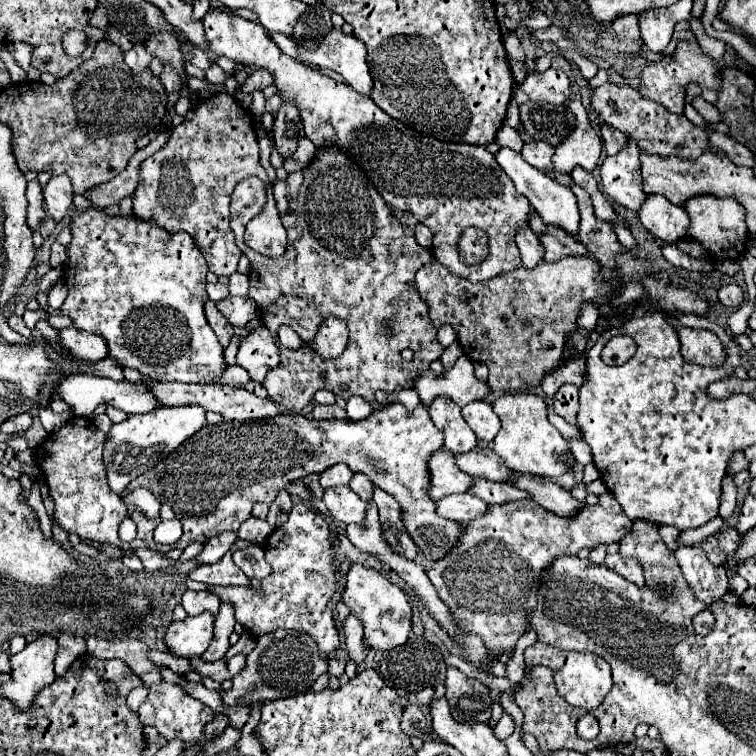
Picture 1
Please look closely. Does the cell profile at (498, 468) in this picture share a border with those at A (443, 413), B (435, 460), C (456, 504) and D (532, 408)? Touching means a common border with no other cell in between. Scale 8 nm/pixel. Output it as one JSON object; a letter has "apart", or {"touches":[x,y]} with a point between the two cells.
{"A":{"touches":[464,452]},"B":{"touches":[459,467]},"C":"apart","D":{"touches":[500,457]}}

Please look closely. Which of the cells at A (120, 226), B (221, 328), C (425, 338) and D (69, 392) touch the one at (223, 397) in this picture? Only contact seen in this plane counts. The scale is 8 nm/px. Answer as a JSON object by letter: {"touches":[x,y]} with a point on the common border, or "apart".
{"A":{"touches":[181,381]},"B":"apart","C":{"touches":[275,403]},"D":{"touches":[151,394]}}

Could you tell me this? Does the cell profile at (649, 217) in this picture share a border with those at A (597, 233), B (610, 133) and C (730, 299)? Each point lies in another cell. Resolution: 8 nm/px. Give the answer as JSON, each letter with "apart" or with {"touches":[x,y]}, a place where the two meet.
{"A":"apart","B":"apart","C":"apart"}

